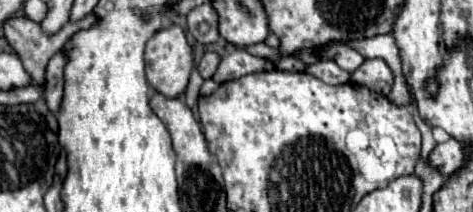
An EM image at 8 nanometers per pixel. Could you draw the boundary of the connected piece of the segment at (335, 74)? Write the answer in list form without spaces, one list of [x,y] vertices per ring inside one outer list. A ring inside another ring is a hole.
[[[323,59],[317,61],[313,65],[307,65],[305,73],[321,79],[327,85],[343,85],[343,83],[351,83],[351,73],[341,69],[333,59]]]

